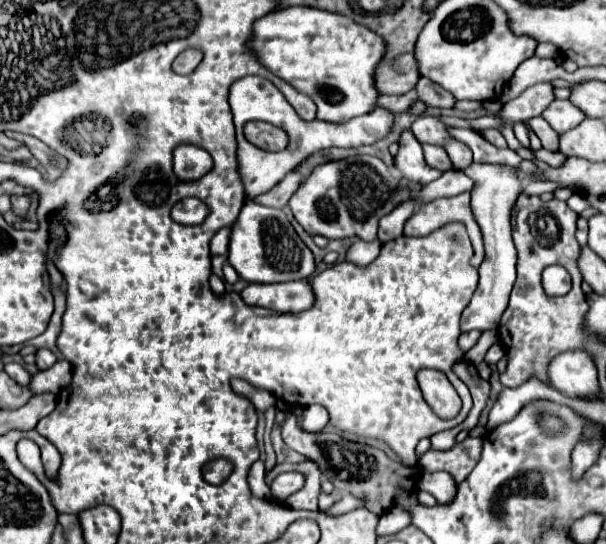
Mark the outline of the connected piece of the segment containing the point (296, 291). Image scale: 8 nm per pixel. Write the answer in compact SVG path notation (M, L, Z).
M290 280L278 284L248 284L240 292L250 306L264 306L276 312L302 312L314 304L310 280Z

